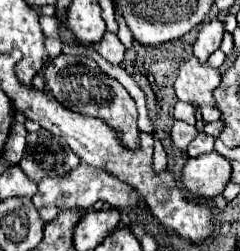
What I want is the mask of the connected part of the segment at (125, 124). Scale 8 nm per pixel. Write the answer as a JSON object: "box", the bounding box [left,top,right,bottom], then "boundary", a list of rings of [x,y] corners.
{"box":[44,54,140,150],"boundary":[[[60,54],[46,66],[44,82],[48,90],[52,92],[52,96],[64,108],[78,112],[82,116],[94,116],[94,118],[108,122],[108,126],[118,132],[120,142],[128,150],[136,150],[140,146],[140,138],[138,138],[140,132],[136,128],[136,104],[132,96],[126,92],[126,88],[116,78],[102,72],[102,68],[92,58]]]}

